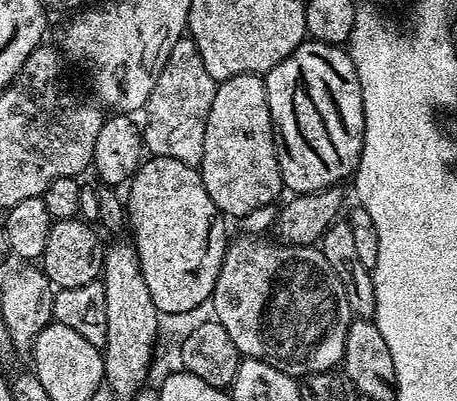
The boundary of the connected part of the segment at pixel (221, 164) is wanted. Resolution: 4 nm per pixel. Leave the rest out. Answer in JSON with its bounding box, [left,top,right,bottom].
[198,74,284,219]

